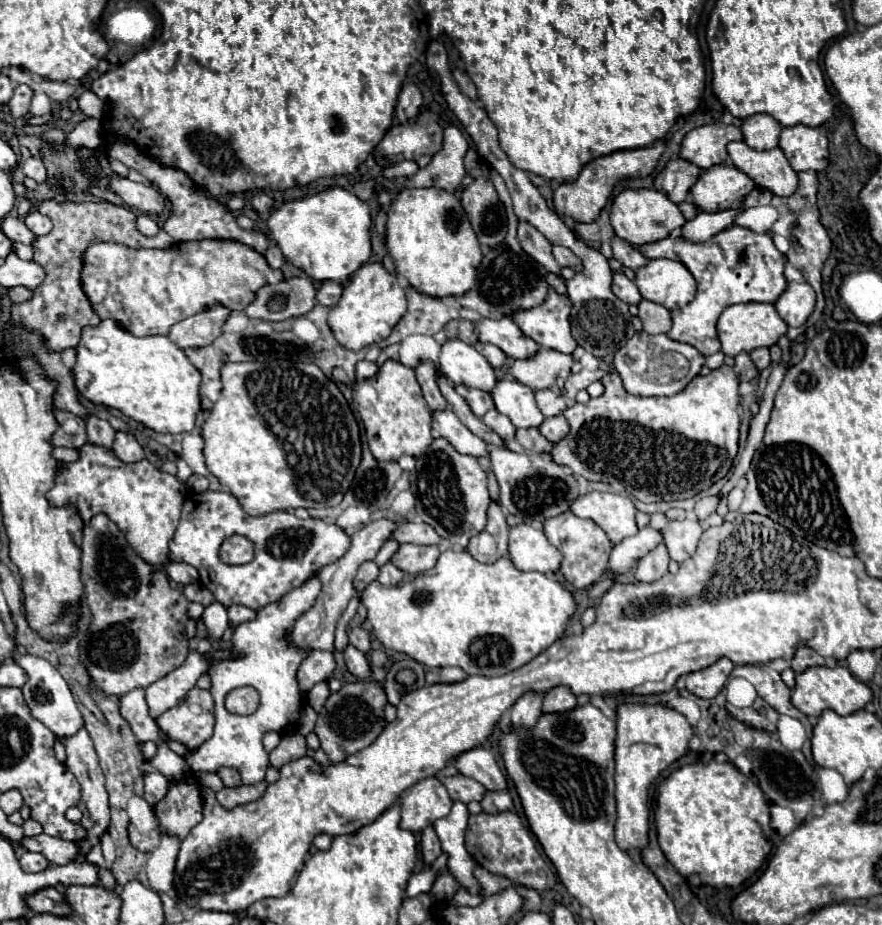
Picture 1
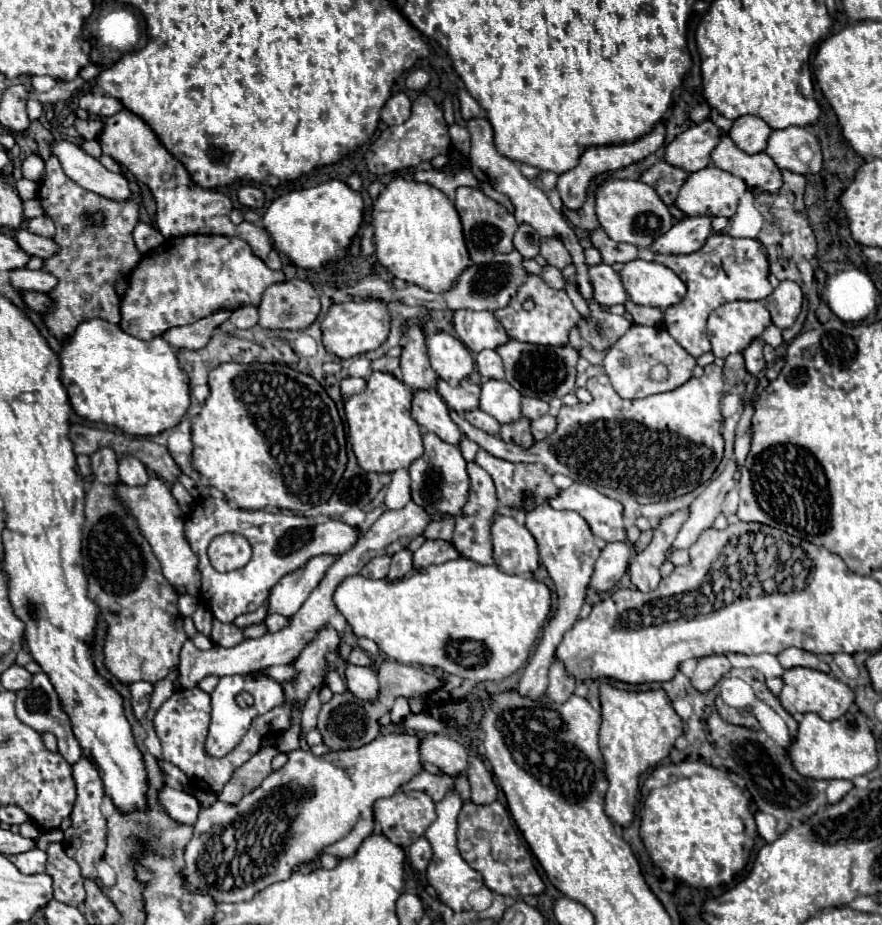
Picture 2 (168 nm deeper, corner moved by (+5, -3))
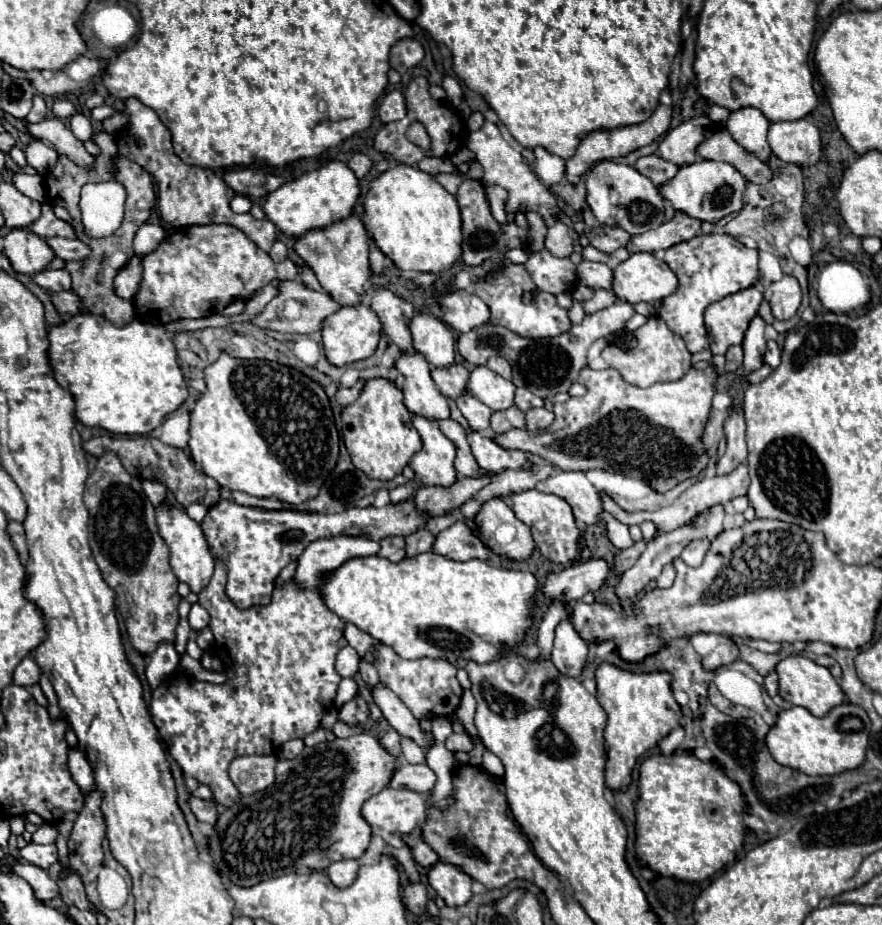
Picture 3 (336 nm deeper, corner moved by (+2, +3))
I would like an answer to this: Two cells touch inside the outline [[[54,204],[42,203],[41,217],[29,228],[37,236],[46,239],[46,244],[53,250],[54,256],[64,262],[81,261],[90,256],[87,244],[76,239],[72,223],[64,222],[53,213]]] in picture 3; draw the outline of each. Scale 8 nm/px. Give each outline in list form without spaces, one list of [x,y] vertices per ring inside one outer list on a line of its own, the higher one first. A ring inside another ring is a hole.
[[[49,201],[42,203],[41,217],[29,228],[30,231],[35,232],[37,236],[41,236],[43,239],[53,237],[76,239],[76,232],[72,223],[69,224],[69,222],[57,218],[53,213],[53,207],[54,204]]]
[[[46,238],[46,244],[53,250],[54,256],[64,262],[81,261],[90,256],[89,246],[78,239]]]

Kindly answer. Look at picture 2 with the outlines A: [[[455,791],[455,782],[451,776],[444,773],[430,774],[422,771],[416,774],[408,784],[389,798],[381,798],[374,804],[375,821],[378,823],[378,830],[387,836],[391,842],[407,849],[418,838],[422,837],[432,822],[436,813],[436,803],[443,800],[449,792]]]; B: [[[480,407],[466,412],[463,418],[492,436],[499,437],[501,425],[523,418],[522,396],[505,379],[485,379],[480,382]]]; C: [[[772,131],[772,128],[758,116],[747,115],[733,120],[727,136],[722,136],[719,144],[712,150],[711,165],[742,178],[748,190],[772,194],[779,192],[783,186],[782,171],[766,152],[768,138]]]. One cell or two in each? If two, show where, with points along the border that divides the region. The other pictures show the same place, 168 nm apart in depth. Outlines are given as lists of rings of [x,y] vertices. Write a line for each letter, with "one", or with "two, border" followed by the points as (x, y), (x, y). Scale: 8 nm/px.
A: two, border (401, 789), (406, 791), (421, 790), (435, 803)
B: two, border (478, 409), (489, 413), (500, 425)
C: two, border (728, 134), (747, 153), (765, 151)

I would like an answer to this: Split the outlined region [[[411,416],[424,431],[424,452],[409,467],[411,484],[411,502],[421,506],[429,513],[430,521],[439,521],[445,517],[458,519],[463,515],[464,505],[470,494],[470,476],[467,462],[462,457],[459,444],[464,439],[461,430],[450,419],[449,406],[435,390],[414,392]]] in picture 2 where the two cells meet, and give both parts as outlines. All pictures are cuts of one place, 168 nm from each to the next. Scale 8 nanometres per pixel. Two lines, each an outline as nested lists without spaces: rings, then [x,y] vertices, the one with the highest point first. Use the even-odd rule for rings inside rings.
[[[435,390],[414,392],[411,416],[424,433],[436,434],[440,440],[459,446],[464,439],[461,430],[450,419],[449,406]]]
[[[432,433],[423,435],[424,452],[409,467],[411,484],[411,502],[421,506],[429,513],[430,521],[439,521],[445,517],[458,519],[463,515],[464,505],[470,494],[470,476],[467,462],[462,457],[459,446],[443,442]]]

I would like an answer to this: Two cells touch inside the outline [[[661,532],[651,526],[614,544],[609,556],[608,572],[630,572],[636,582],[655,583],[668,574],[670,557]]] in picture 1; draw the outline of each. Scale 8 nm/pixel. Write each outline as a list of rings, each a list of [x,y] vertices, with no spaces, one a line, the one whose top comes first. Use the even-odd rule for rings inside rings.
[[[648,526],[640,529],[636,535],[614,544],[609,556],[608,572],[612,575],[633,573],[639,559],[664,541],[661,534],[659,530]]]
[[[662,542],[639,559],[632,573],[633,578],[636,582],[655,583],[663,575],[668,574],[669,564],[669,553],[665,543]]]

